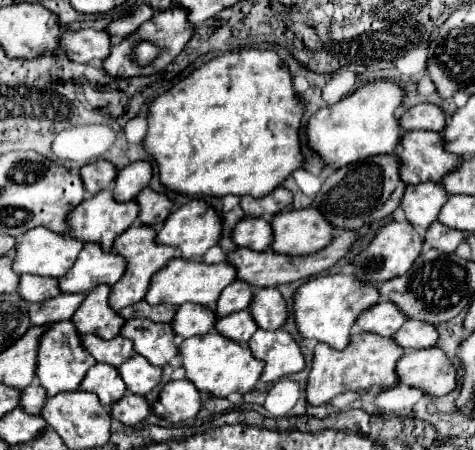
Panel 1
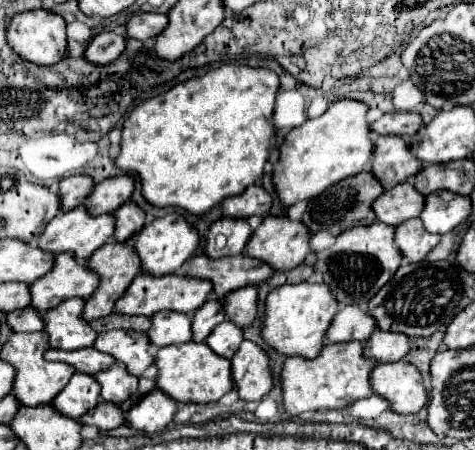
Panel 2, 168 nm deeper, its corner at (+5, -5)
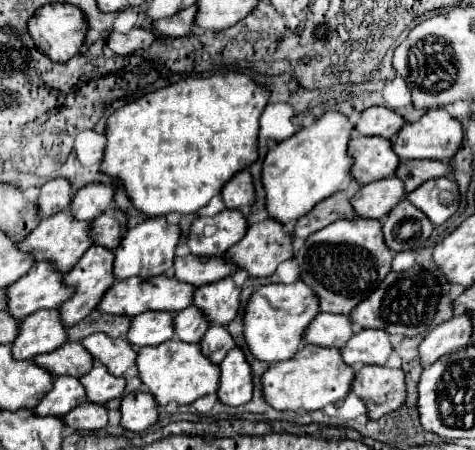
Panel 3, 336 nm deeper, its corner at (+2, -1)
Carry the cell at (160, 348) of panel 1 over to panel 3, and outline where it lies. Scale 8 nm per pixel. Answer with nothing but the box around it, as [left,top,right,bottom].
[82,333,138,377]

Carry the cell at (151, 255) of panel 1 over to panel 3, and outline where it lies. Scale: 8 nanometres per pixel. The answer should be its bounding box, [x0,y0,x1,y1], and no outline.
[58,245,114,327]

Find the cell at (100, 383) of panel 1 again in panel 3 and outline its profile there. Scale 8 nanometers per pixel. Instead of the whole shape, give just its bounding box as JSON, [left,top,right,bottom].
[32,377,86,417]

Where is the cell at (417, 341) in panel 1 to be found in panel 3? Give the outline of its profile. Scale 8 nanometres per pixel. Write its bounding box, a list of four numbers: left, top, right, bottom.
[340,329,392,369]

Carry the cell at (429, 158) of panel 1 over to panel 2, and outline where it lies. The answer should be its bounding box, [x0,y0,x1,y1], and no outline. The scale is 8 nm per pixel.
[373,137,423,189]

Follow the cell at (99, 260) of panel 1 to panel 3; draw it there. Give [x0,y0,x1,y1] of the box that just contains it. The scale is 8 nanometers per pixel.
[6,261,66,319]

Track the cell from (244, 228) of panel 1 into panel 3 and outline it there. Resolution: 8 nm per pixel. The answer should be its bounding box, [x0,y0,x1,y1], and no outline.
[188,209,246,257]

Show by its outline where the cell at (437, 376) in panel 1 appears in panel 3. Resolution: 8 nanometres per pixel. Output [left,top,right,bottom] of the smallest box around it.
[350,365,406,419]

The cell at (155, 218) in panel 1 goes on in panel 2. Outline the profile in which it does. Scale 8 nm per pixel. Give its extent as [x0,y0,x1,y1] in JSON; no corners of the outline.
[115,201,145,243]

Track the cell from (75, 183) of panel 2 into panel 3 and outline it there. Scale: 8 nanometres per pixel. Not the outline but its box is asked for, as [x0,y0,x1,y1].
[36,179,72,219]

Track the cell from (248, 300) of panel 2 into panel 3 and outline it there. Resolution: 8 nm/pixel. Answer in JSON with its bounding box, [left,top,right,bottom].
[192,277,240,325]

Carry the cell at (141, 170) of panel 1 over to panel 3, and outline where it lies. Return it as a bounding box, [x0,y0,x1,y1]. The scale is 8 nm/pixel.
[70,183,114,221]

